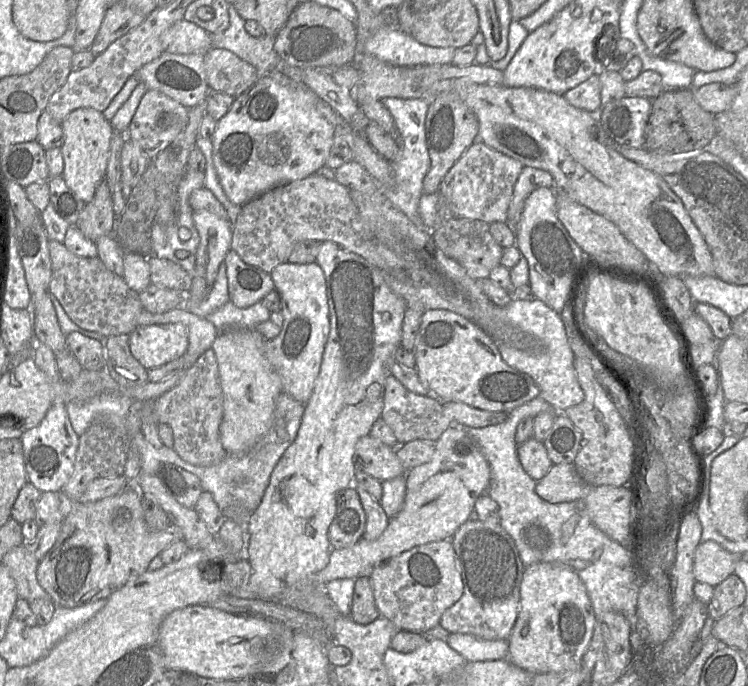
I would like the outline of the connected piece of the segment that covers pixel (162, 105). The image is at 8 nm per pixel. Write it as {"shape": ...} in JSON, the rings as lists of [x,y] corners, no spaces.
{"shape":[[[148,89],[129,125],[129,138],[137,142],[147,157],[152,159],[170,145],[185,128],[188,113],[189,108],[157,90]]]}

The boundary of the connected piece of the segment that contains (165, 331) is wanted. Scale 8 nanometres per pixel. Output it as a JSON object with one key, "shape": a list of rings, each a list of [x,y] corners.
{"shape":[[[182,323],[139,326],[129,335],[131,353],[147,370],[181,357],[188,348],[188,330]]]}

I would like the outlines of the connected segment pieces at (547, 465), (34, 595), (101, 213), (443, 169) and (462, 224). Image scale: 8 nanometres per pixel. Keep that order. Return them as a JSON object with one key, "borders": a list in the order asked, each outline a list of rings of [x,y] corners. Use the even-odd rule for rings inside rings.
{"borders":[[[[533,437],[518,445],[516,453],[524,471],[535,481],[541,480],[553,466],[543,442]]],[[[25,542],[10,550],[2,560],[16,582],[19,597],[29,602],[38,598],[50,599],[37,579],[39,562],[40,560],[29,552]]],[[[103,179],[97,186],[93,199],[85,205],[80,213],[76,224],[71,225],[76,225],[85,237],[96,241],[101,236],[113,234],[116,223],[117,216],[113,211],[111,193],[106,180]]],[[[446,92],[430,101],[425,120],[426,142],[431,160],[423,180],[423,193],[438,193],[440,183],[473,142],[478,139],[479,122],[475,113],[455,92]]],[[[476,219],[447,220],[441,227],[432,229],[431,234],[438,248],[449,258],[463,266],[473,279],[488,278],[491,270],[500,265],[503,248],[493,239],[489,224]]]]}

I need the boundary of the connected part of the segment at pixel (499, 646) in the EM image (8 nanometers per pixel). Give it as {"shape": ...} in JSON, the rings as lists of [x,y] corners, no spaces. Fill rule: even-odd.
{"shape":[[[451,633],[446,643],[466,662],[508,659],[508,639],[484,640],[470,634]]]}

